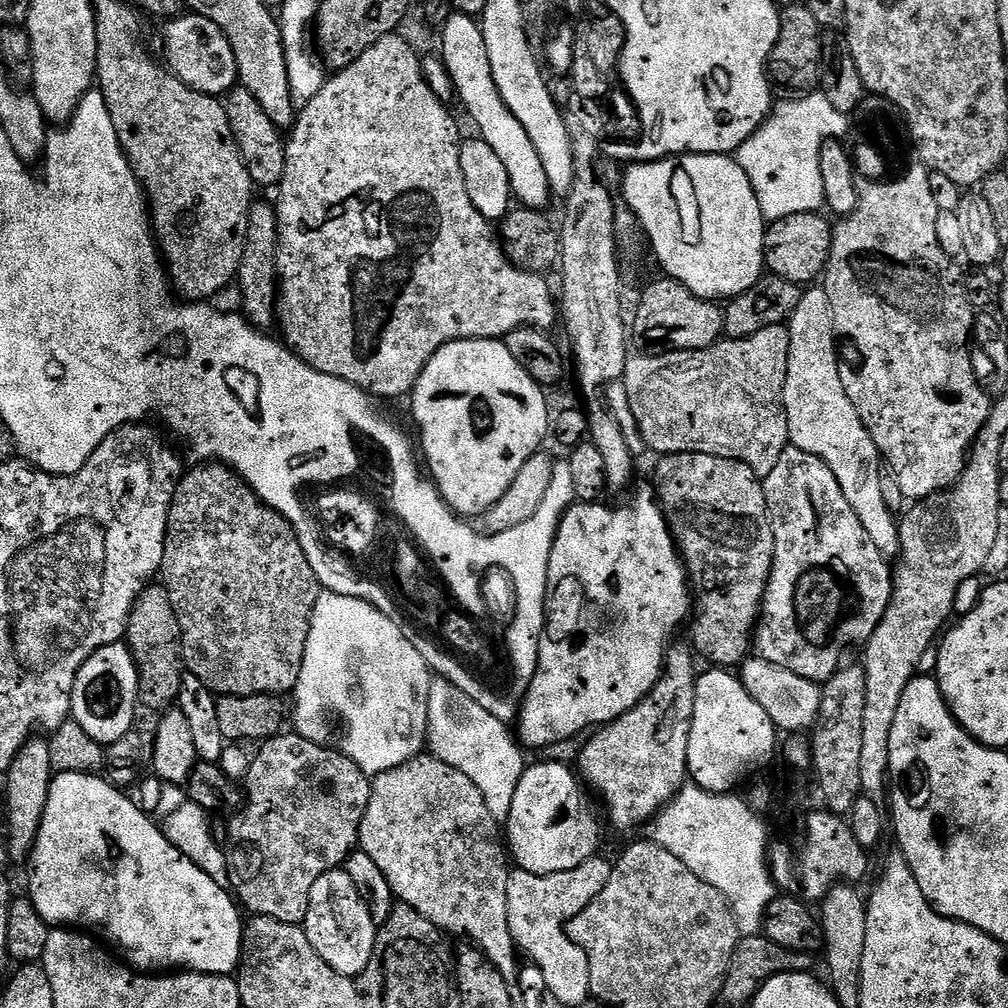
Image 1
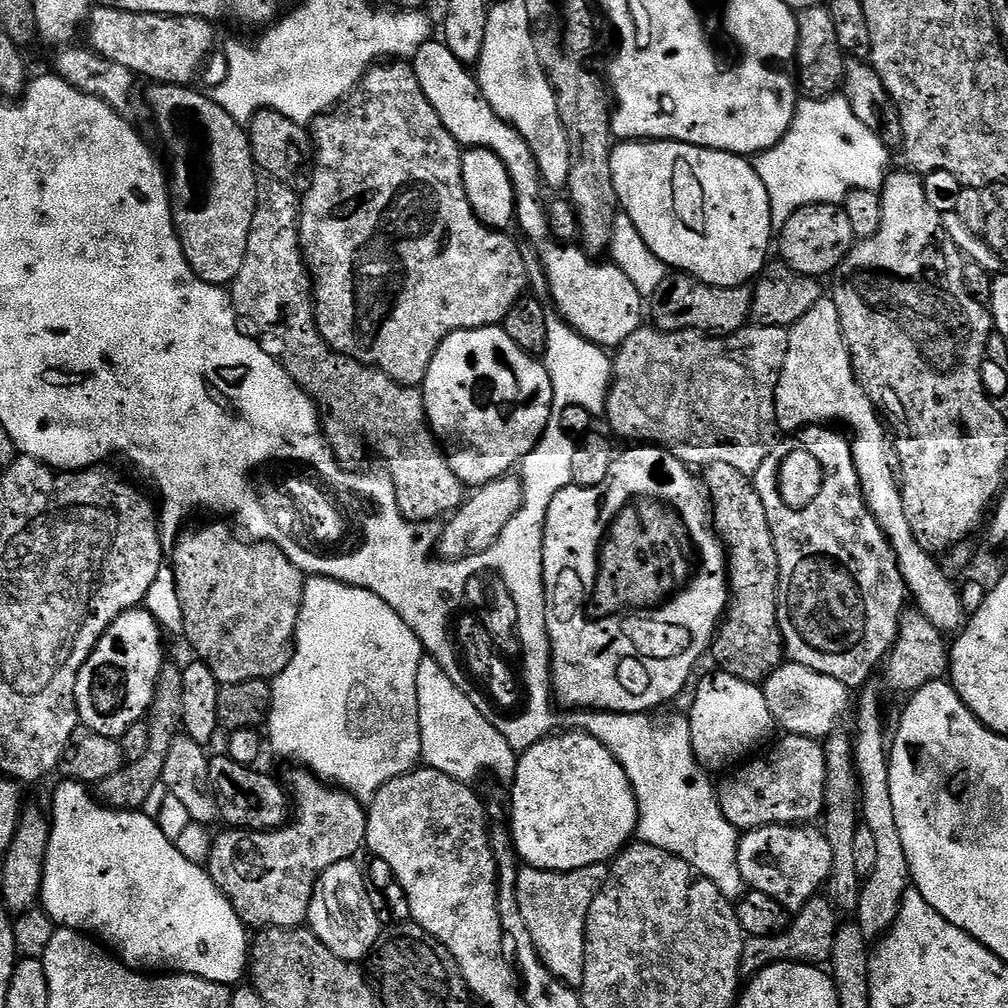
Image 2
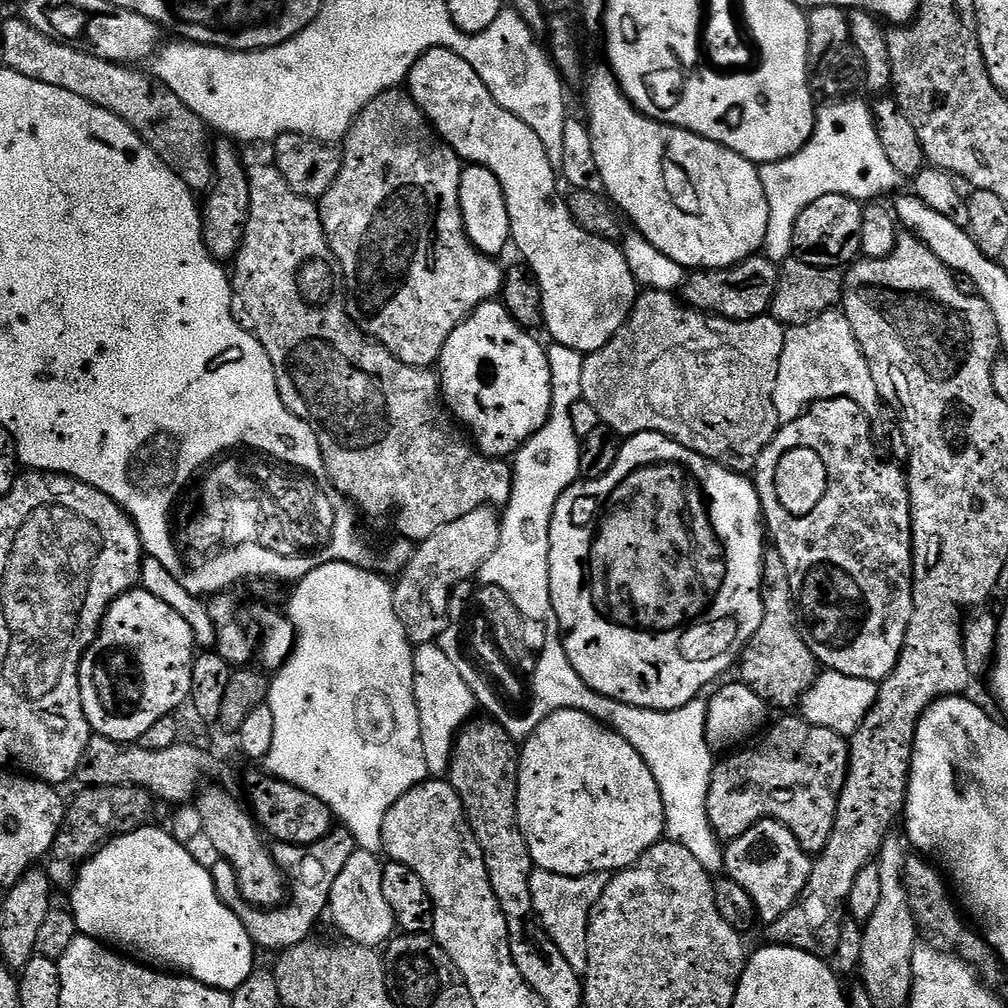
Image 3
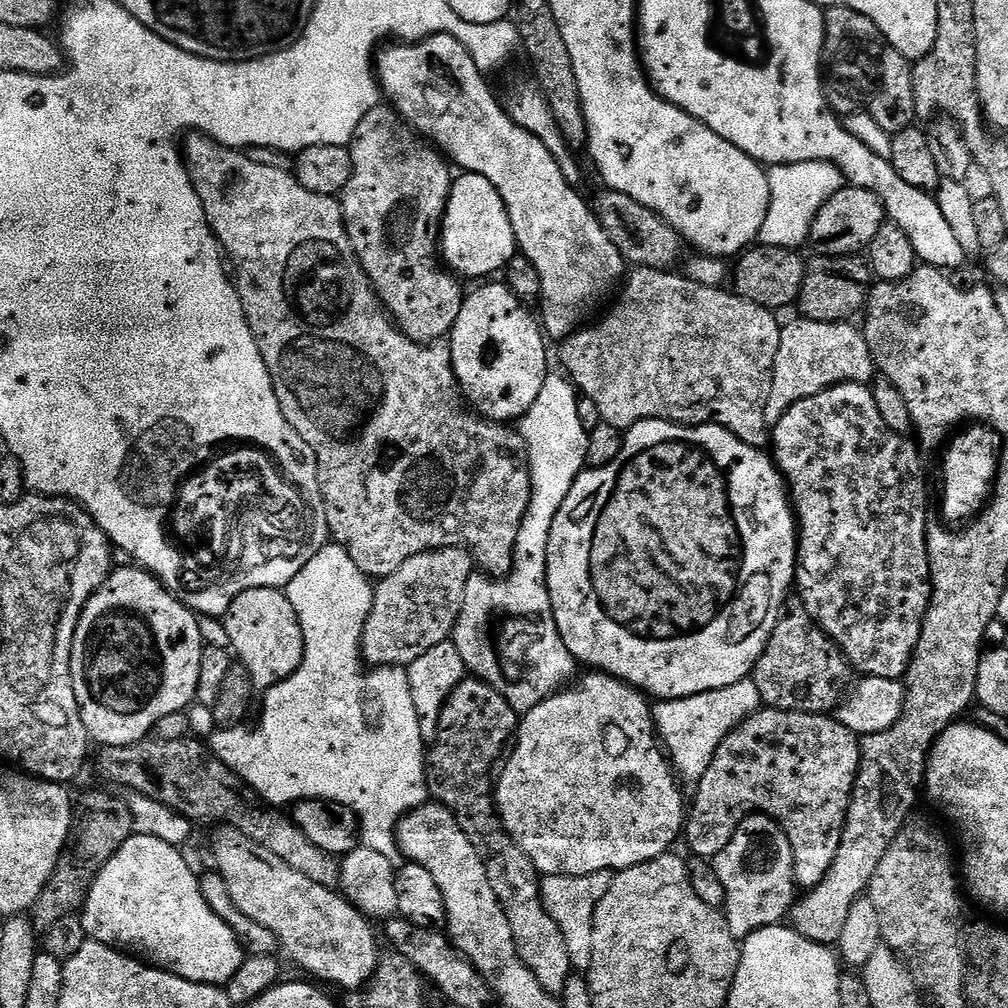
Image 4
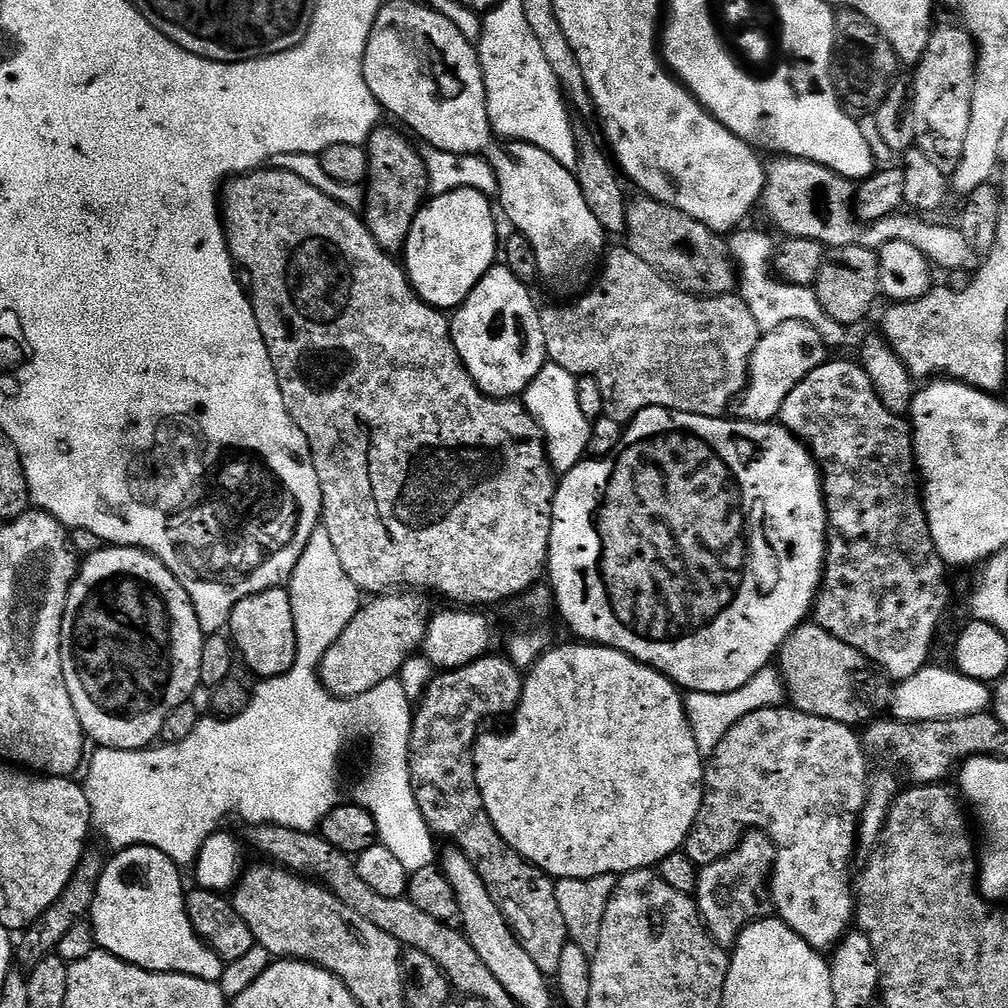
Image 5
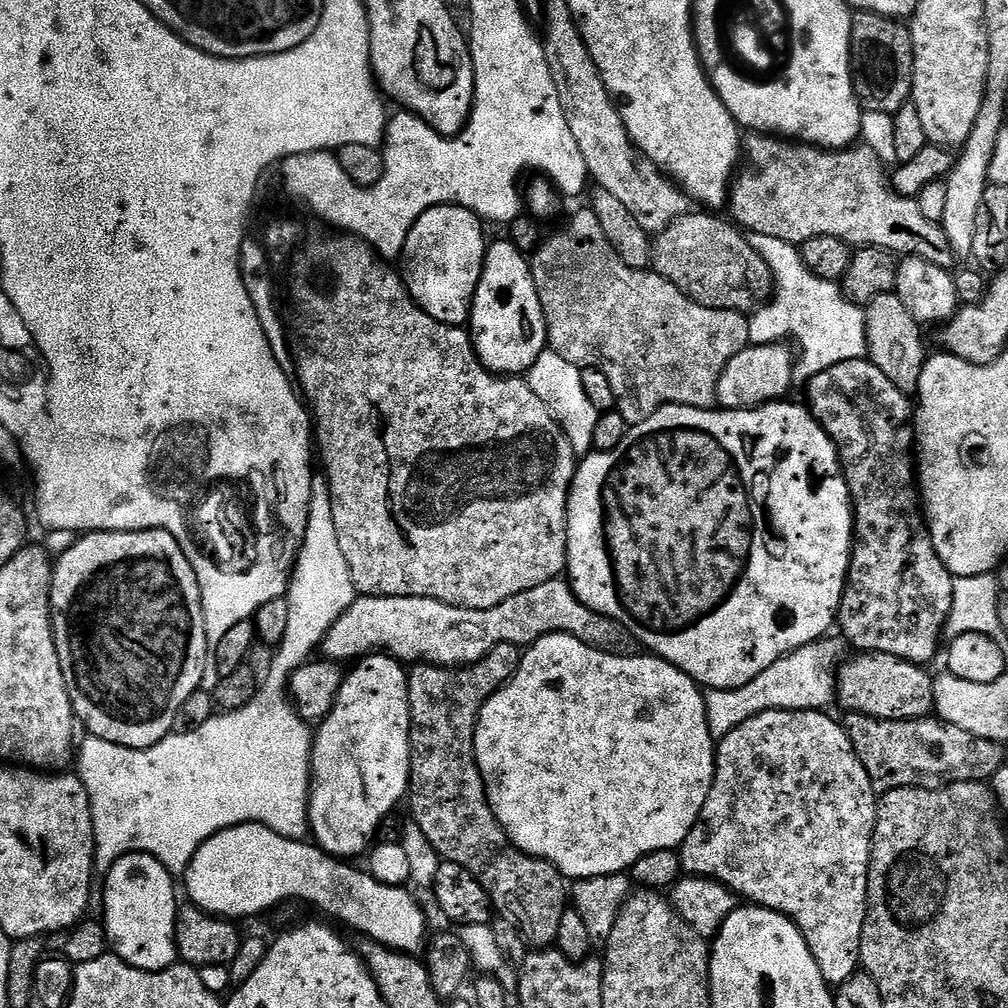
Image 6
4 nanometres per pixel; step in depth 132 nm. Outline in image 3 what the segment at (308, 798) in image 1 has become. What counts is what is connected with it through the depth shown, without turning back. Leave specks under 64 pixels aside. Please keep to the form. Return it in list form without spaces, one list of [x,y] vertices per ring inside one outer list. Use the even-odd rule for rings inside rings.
[[[343,826],[333,827],[328,836],[308,847],[277,843],[272,848],[272,856],[286,877],[290,899],[274,908],[255,908],[250,902],[243,900],[236,881],[236,872],[230,866],[230,862],[222,859],[217,862],[211,870],[212,881],[217,894],[220,895],[220,901],[227,904],[230,910],[234,910],[242,926],[246,926],[246,934],[250,934],[253,945],[260,950],[265,948],[266,951],[272,952],[271,954],[279,954],[290,950],[290,946],[306,942],[315,933],[312,931],[315,930],[320,915],[328,912],[332,887],[338,874],[342,874],[342,866],[350,862],[357,850],[356,839]]]

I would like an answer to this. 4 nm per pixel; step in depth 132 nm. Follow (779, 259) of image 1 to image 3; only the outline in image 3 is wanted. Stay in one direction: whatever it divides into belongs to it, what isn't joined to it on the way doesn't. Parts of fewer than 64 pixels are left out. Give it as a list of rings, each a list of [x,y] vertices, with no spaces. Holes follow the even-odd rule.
[[[826,194],[818,202],[810,202],[794,226],[795,255],[802,262],[819,268],[839,268],[851,265],[861,255],[862,214],[864,204],[859,200],[842,194]]]

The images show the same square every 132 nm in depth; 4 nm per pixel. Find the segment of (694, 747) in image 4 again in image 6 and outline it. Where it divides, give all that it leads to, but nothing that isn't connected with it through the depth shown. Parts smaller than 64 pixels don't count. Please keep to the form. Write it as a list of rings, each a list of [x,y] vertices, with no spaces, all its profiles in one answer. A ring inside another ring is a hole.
[[[825,638],[808,644],[796,652],[787,652],[774,666],[762,670],[754,682],[746,682],[741,688],[722,690],[714,688],[704,692],[708,725],[713,738],[730,734],[742,722],[770,710],[787,712],[811,712],[824,710],[833,703],[836,695],[836,673],[845,659],[846,644],[843,639]]]

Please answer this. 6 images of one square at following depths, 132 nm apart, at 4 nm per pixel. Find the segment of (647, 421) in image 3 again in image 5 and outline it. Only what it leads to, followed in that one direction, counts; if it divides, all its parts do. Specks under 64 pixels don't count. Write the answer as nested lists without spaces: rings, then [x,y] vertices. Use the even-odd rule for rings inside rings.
[[[628,247],[611,252],[603,257],[600,281],[581,300],[561,308],[540,308],[548,360],[577,378],[593,376],[602,390],[604,415],[622,426],[647,408],[723,417],[748,386],[748,367],[762,335],[750,306],[736,294],[691,296],[646,266]]]

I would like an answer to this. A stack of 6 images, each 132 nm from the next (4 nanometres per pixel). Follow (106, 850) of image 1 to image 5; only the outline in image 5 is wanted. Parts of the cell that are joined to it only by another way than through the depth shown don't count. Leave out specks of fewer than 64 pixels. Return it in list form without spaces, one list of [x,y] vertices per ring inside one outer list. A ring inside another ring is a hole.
[[[138,846],[137,848],[126,848],[115,853],[116,856],[111,861],[110,859],[104,865],[104,873],[98,882],[98,890],[94,898],[94,906],[90,913],[90,923],[94,934],[96,935],[96,943],[101,949],[110,954],[114,954],[118,958],[122,958],[126,962],[130,962],[134,966],[138,966],[147,972],[177,972],[178,974],[186,974],[194,978],[202,978],[203,980],[214,980],[219,982],[224,973],[225,963],[220,959],[209,944],[204,943],[200,936],[192,928],[192,923],[188,917],[186,907],[186,887],[184,888],[184,880],[180,877],[182,872],[181,865],[176,864],[170,858],[166,858],[166,854],[162,854],[162,850],[157,848],[147,848],[146,846]]]

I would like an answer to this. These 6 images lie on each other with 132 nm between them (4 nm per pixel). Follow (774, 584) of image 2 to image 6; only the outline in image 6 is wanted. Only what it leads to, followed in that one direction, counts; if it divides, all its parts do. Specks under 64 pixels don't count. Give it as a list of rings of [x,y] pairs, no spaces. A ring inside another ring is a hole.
[[[894,654],[857,655],[857,660],[845,659],[836,673],[835,703],[844,707],[845,713],[857,712],[866,714],[870,718],[879,720],[922,720],[933,715],[936,703],[934,702],[934,686],[936,681],[933,673],[928,673],[927,667],[915,664],[902,658],[894,658]]]

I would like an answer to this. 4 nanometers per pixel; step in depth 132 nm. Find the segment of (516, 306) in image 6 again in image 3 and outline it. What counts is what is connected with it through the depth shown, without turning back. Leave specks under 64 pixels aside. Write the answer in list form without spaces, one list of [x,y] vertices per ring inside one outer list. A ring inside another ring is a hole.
[[[489,302],[475,308],[472,314],[456,327],[454,334],[450,334],[450,338],[446,342],[446,346],[440,355],[438,375],[440,377],[440,390],[443,403],[446,405],[449,413],[451,413],[457,421],[460,419],[461,422],[465,424],[463,427],[470,433],[471,439],[474,441],[476,447],[486,456],[508,458],[519,452],[521,446],[524,445],[524,441],[529,440],[538,430],[542,430],[542,426],[548,421],[548,415],[552,413],[552,390],[554,387],[552,368],[548,365],[548,354],[545,345],[540,345],[532,336],[535,335],[533,335],[529,329],[521,328],[518,322],[514,322],[514,318],[506,311],[503,303]]]

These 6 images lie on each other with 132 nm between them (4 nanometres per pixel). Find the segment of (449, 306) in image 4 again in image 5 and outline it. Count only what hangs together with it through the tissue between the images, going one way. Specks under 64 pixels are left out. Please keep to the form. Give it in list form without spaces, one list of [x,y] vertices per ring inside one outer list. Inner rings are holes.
[[[378,126],[368,136],[368,178],[362,219],[385,252],[396,254],[403,249],[410,226],[429,195],[428,171],[421,149],[416,149],[411,139],[403,131],[384,127]]]

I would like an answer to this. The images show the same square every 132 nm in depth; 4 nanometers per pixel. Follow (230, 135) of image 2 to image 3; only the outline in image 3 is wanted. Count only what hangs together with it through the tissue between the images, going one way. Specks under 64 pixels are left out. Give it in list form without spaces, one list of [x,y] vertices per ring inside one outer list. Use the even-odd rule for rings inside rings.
[[[220,138],[211,149],[212,172],[216,181],[212,184],[212,193],[208,201],[202,204],[202,219],[204,221],[204,241],[210,254],[216,260],[228,262],[235,257],[236,251],[242,246],[242,238],[246,234],[246,222],[250,218],[250,182],[246,164],[240,161],[240,152],[231,139]]]

